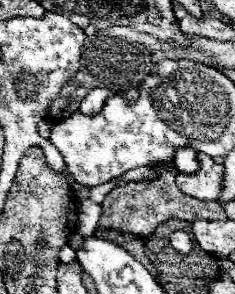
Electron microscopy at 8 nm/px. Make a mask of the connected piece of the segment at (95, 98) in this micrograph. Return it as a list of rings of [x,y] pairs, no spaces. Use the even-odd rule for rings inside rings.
[[[92,88],[92,90],[86,94],[86,98],[82,100],[80,112],[88,114],[88,116],[98,114],[98,112],[102,110],[102,106],[106,104],[108,96],[114,96],[114,94],[116,94],[116,92],[112,92],[112,90],[108,90],[108,88]]]

